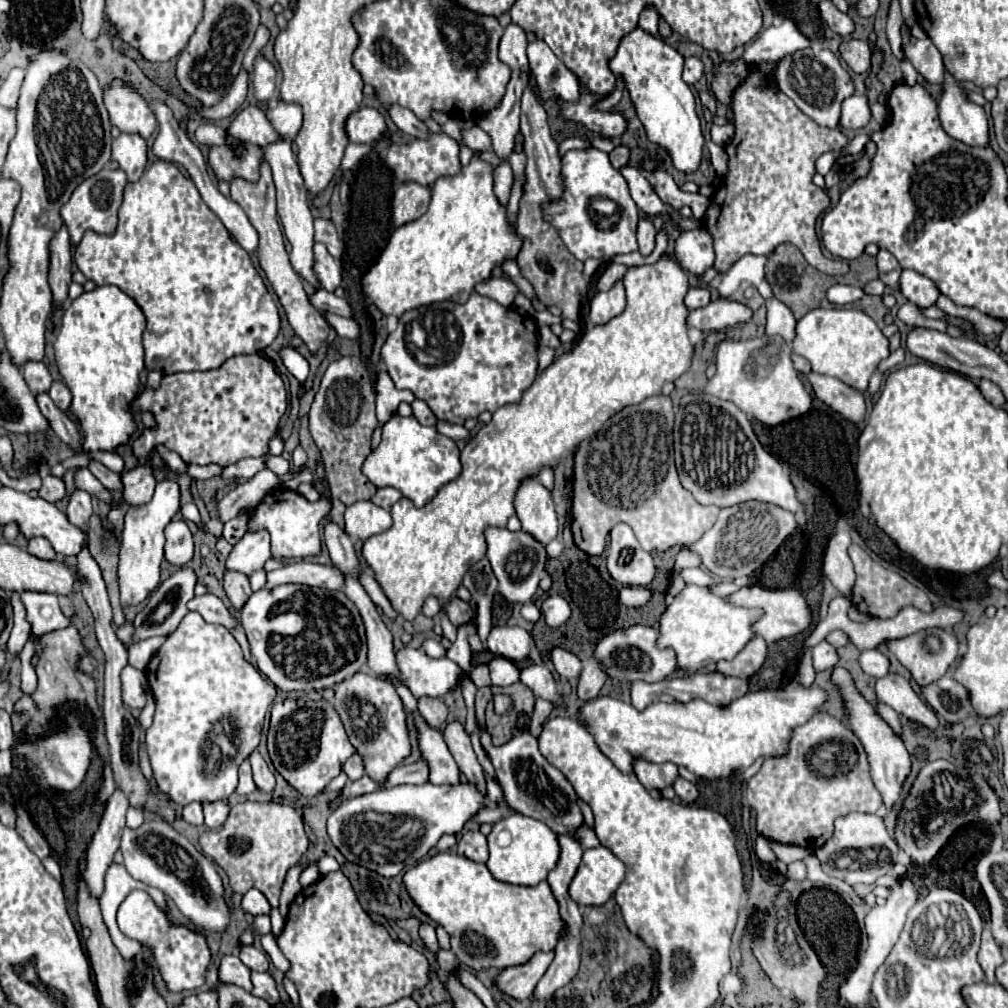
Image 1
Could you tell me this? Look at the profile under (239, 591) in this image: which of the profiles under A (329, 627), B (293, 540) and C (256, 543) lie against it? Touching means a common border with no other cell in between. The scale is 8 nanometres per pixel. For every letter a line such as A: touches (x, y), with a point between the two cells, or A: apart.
A: touches (246, 601)
B: apart
C: touches (237, 570)

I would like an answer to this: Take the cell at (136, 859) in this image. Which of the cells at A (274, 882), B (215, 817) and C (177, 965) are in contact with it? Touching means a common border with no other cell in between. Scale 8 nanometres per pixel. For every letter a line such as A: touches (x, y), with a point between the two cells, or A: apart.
A: touches (206, 855)
B: apart
C: touches (199, 929)

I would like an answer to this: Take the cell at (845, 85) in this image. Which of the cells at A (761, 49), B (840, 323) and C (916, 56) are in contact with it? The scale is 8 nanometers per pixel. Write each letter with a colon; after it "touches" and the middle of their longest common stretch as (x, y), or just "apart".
A: touches (794, 52)
B: apart
C: apart

